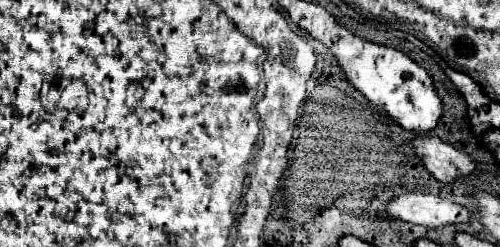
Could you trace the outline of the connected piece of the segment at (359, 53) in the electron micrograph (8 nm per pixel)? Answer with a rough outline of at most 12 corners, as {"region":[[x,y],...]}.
{"region":[[343,29],[349,83],[407,131],[433,131],[443,103],[405,53]]}

